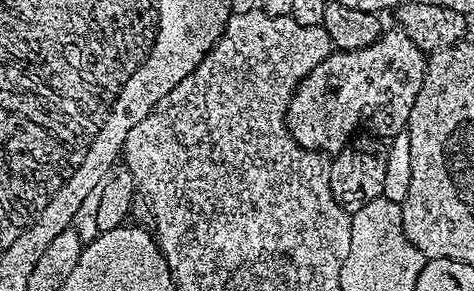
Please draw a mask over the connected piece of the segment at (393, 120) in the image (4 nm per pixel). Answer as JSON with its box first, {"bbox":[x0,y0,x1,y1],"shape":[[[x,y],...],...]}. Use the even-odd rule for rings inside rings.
{"bbox":[285,28,427,156],"shape":[[[400,28],[392,29],[382,32],[374,42],[367,44],[367,48],[331,52],[322,62],[315,64],[311,72],[307,72],[305,79],[294,90],[285,113],[287,128],[303,149],[320,150],[326,156],[338,154],[358,133],[357,125],[360,124],[365,109],[376,102],[385,109],[385,122],[389,125],[390,135],[402,133],[408,127],[415,96],[419,96],[419,88],[423,88],[427,54],[414,44],[407,32]]]}

